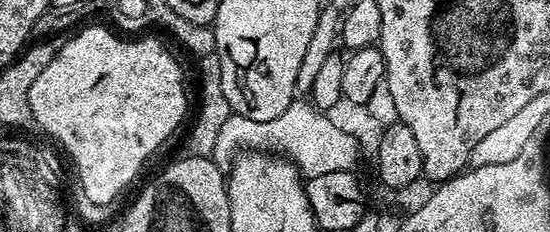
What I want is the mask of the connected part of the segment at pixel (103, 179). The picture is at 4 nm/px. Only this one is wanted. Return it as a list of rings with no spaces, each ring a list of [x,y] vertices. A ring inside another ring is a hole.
[[[85,27],[75,30],[69,36],[71,39],[66,44],[63,42],[59,46],[56,57],[52,57],[52,62],[40,72],[40,77],[36,77],[36,82],[32,85],[32,93],[28,93],[28,101],[32,105],[32,117],[35,124],[39,128],[42,126],[70,154],[69,162],[71,164],[81,165],[84,189],[90,190],[91,197],[109,197],[109,195],[114,195],[116,189],[125,192],[128,187],[126,183],[132,182],[141,173],[146,158],[181,125],[182,118],[186,115],[186,87],[182,84],[181,65],[170,56],[169,49],[161,47],[156,40],[136,39],[140,37],[124,37],[128,39],[121,39],[120,36],[113,35],[106,27]]]

